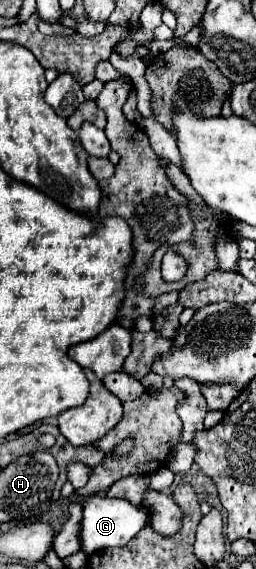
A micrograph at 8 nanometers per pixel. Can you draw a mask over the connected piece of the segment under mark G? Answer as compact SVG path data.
M92 495L84 499L84 509L82 509L82 523L80 523L80 545L84 553L94 553L100 549L110 549L110 547L122 547L126 545L144 525L148 523L148 513L144 507L134 507L126 499L110 499L110 497L100 497Z

